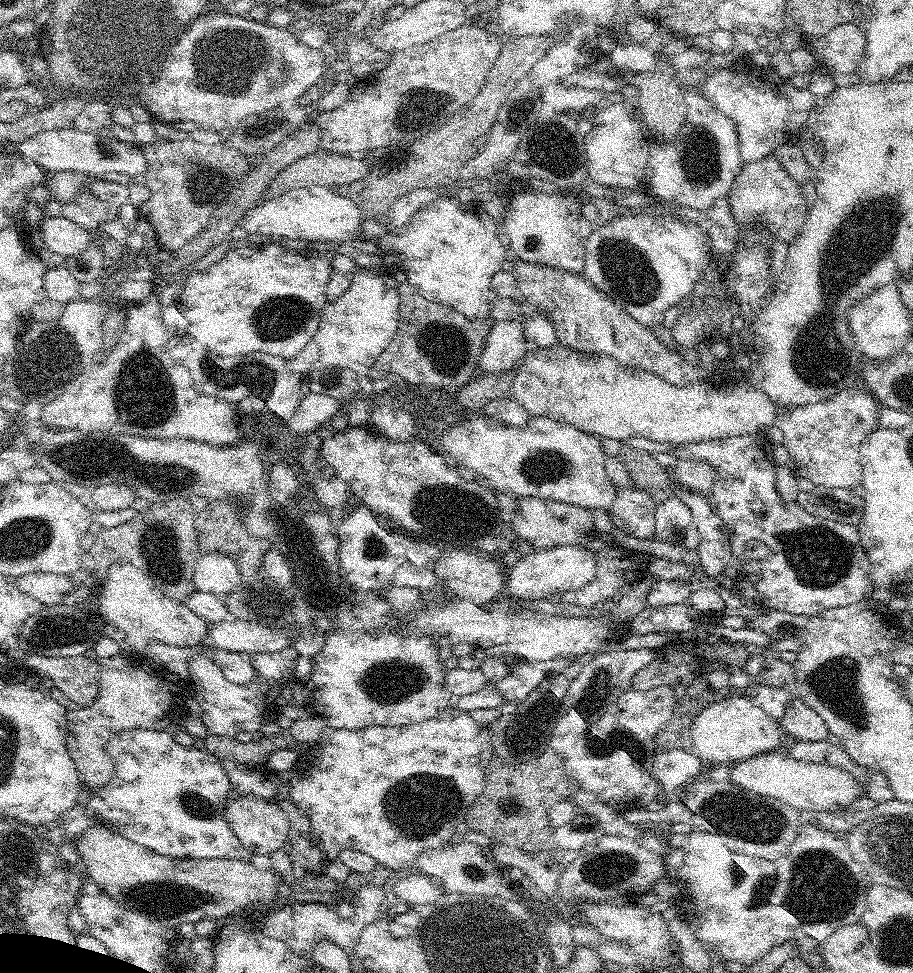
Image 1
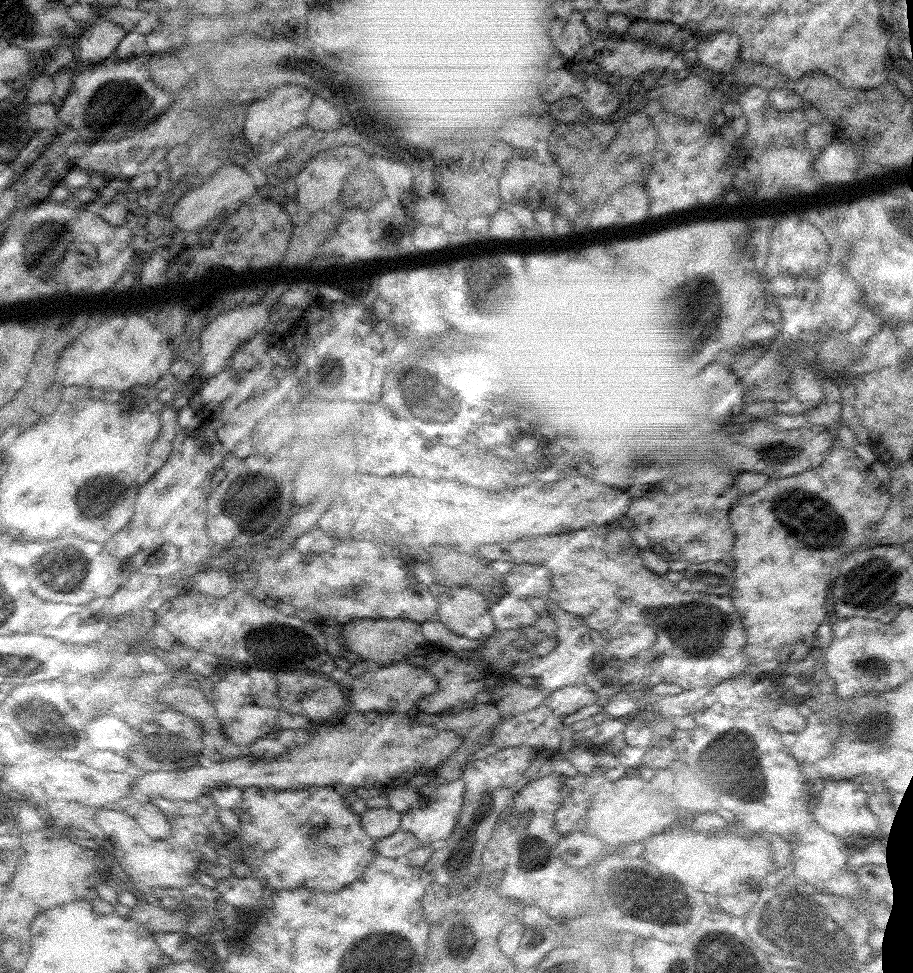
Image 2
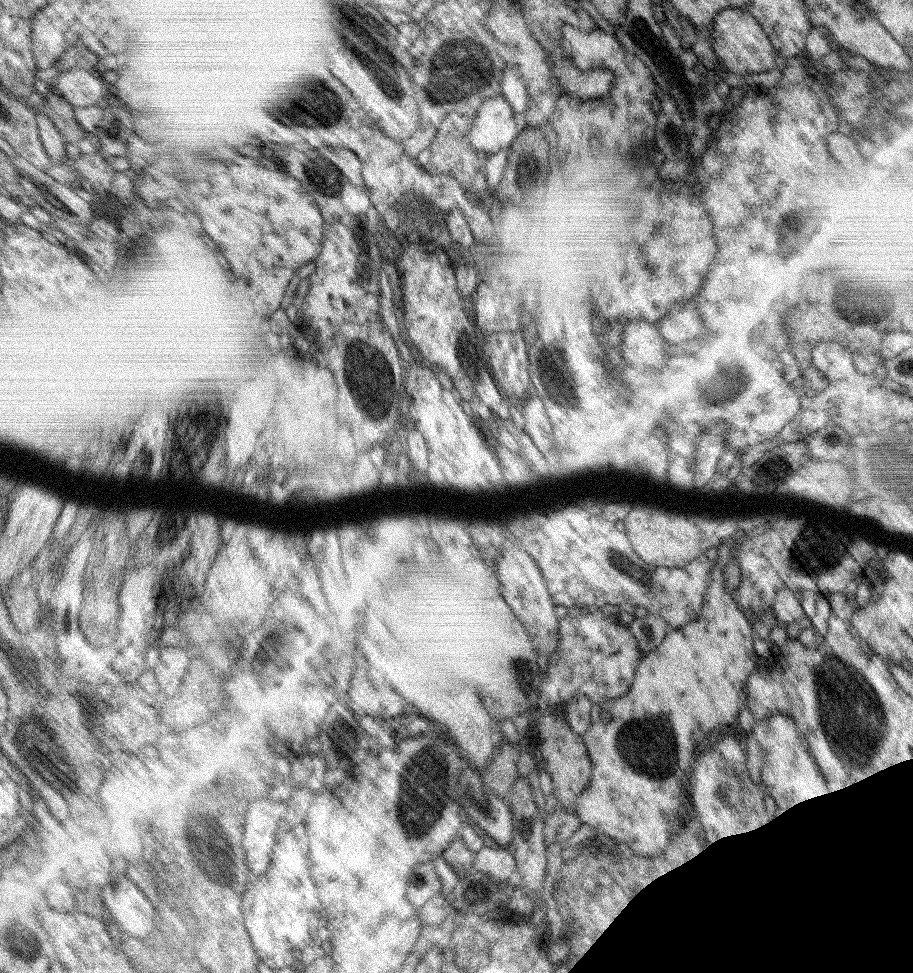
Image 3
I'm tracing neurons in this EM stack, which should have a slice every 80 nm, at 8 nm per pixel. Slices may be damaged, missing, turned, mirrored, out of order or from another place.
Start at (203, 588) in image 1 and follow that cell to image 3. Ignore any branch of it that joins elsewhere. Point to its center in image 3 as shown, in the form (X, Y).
(494, 125)

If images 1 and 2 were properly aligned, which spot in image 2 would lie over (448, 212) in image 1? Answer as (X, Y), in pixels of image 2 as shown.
(254, 348)

